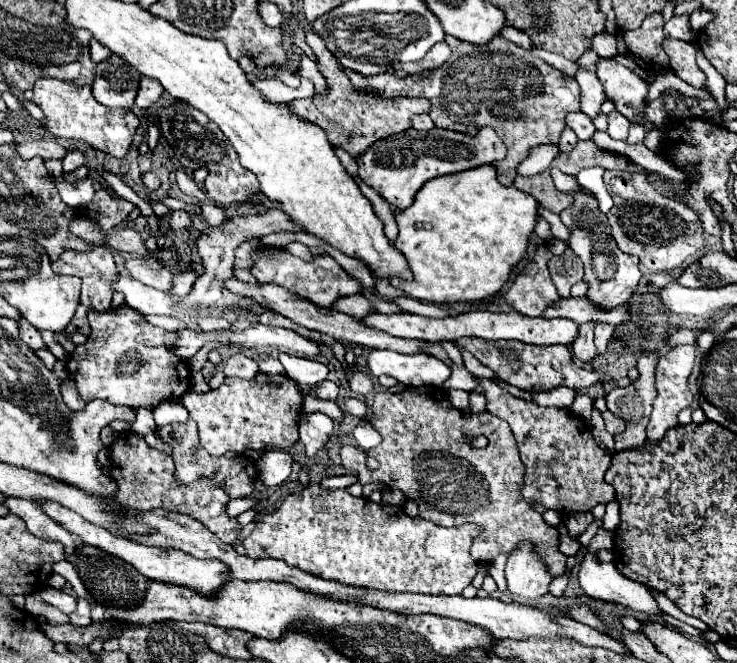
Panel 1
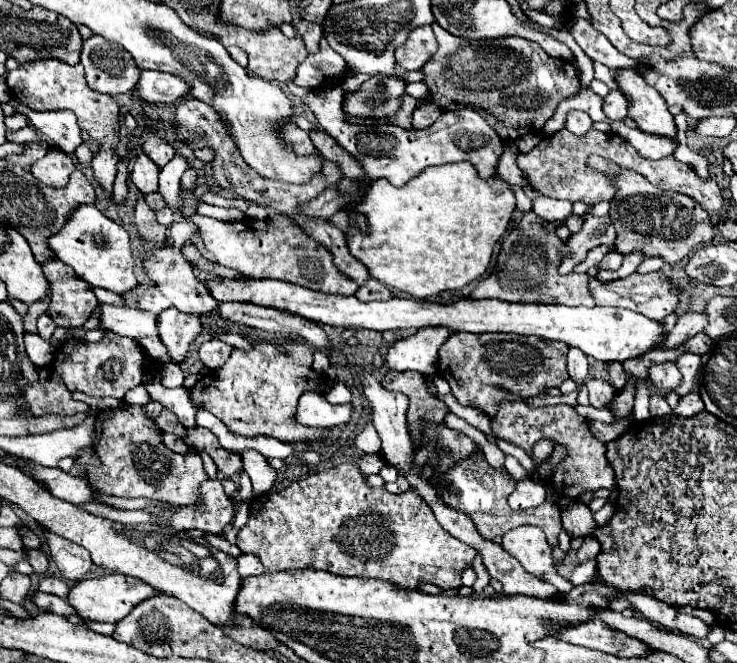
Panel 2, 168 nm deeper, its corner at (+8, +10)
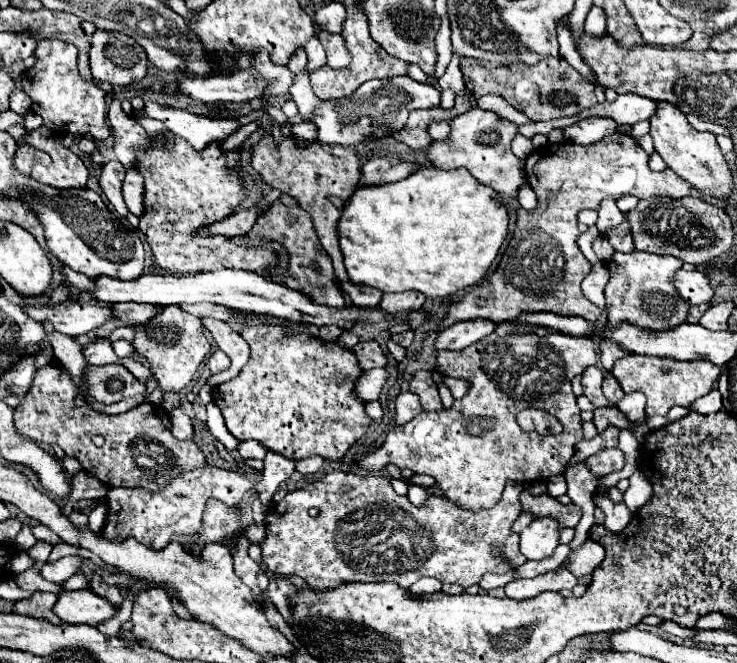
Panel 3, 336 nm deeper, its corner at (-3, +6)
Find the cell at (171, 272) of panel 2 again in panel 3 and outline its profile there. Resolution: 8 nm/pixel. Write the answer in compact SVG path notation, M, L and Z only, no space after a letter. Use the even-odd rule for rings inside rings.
M201 318L201 322L213 334L213 340L215 340L217 348L223 350L231 358L229 370L219 372L215 376L209 376L209 380L207 380L209 386L217 386L217 384L221 384L225 380L235 378L241 372L241 368L247 364L247 358L249 358L249 346L243 340L243 336L239 332L231 330L225 322L215 320L215 318Z

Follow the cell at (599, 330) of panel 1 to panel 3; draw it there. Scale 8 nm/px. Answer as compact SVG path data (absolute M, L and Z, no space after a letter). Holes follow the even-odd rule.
M621 132L603 138L603 142L595 142L595 146L579 146L573 142L545 144L529 154L525 166L527 182L535 190L539 206L535 212L519 210L517 228L501 258L501 302L495 292L495 276L487 278L487 284L483 282L481 286L473 286L461 302L449 308L443 326L473 318L489 318L499 324L515 318L519 310L583 314L583 318L591 318L591 322L595 322L601 314L601 308L589 302L581 292L581 282L591 270L591 262L587 262L577 248L576 240L581 233L577 214L585 208L597 210L603 198L683 198L693 192L693 186L677 176L671 168L653 172L647 166L647 152L633 136Z

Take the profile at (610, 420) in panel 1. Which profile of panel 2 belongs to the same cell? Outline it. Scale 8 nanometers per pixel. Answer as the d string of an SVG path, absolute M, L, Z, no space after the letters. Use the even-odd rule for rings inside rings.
M592 378L586 382L586 388L590 392L590 404L594 408L606 408L606 404L614 398L616 390L612 388L610 382L600 380L600 378Z

